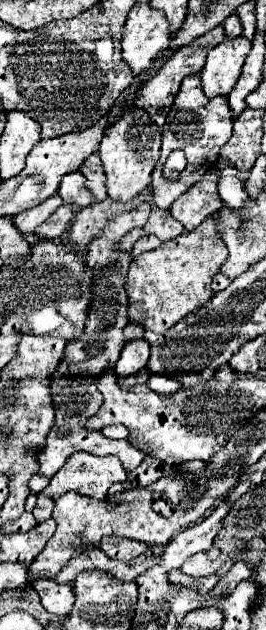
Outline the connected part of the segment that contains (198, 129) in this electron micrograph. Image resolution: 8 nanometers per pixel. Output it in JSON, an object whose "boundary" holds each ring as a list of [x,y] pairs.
{"boundary":[[[188,75],[182,81],[182,87],[174,99],[174,105],[172,105],[166,125],[164,125],[162,149],[160,149],[160,159],[156,163],[156,173],[160,171],[160,167],[164,165],[168,153],[172,149],[182,149],[186,153],[190,169],[186,173],[186,181],[184,183],[176,181],[176,185],[182,185],[182,191],[188,189],[204,173],[208,173],[214,167],[220,147],[230,139],[230,135],[232,135],[232,113],[226,103],[226,97],[214,97],[214,99],[206,97],[202,91],[202,85],[200,85],[200,75]]]}

